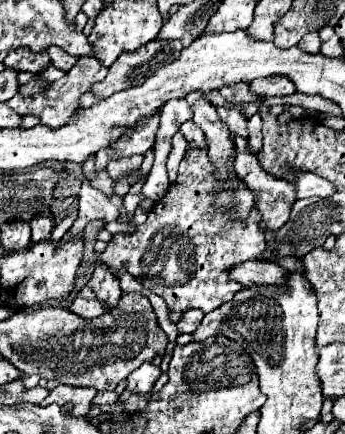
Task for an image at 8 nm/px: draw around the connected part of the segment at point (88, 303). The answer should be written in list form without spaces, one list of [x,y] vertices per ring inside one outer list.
[[[85,285],[85,287],[75,295],[75,299],[69,303],[69,311],[73,311],[75,315],[79,315],[79,317],[83,317],[83,319],[93,319],[93,317],[103,315],[103,313],[107,311],[107,307],[101,305],[101,303],[95,299],[93,291]]]

